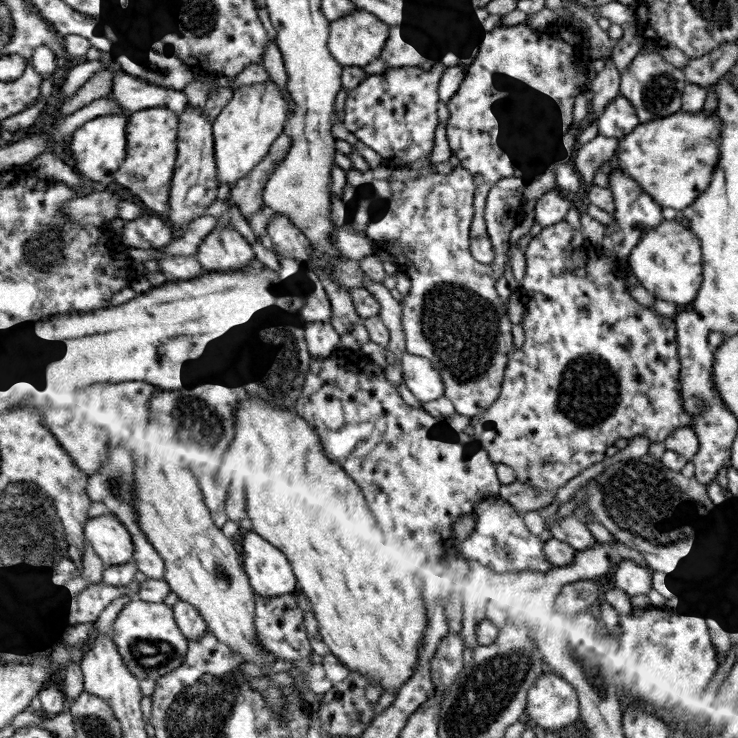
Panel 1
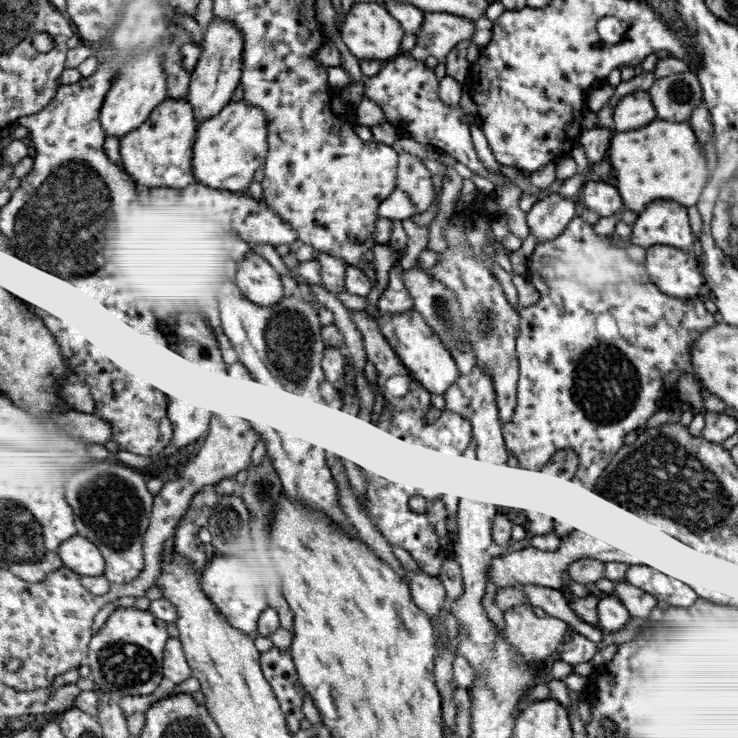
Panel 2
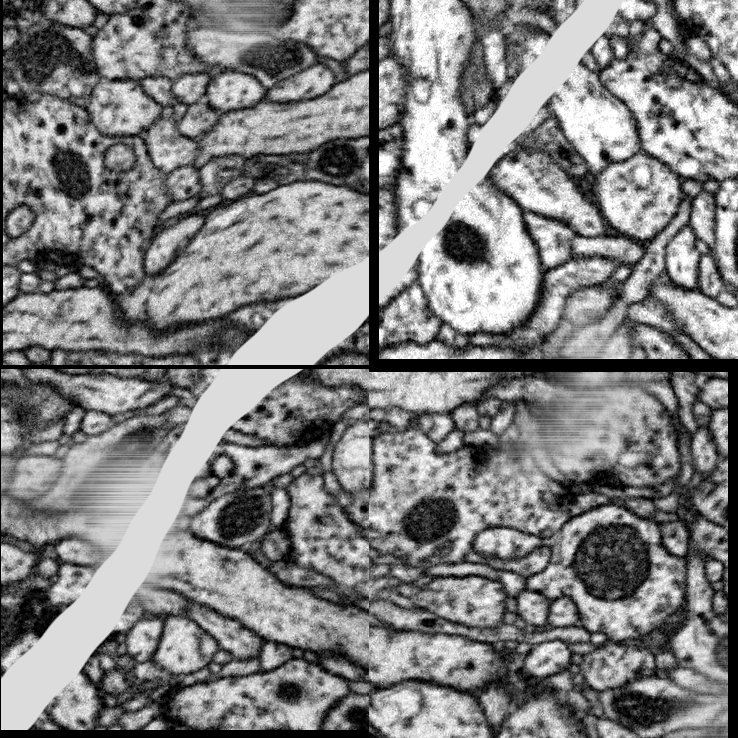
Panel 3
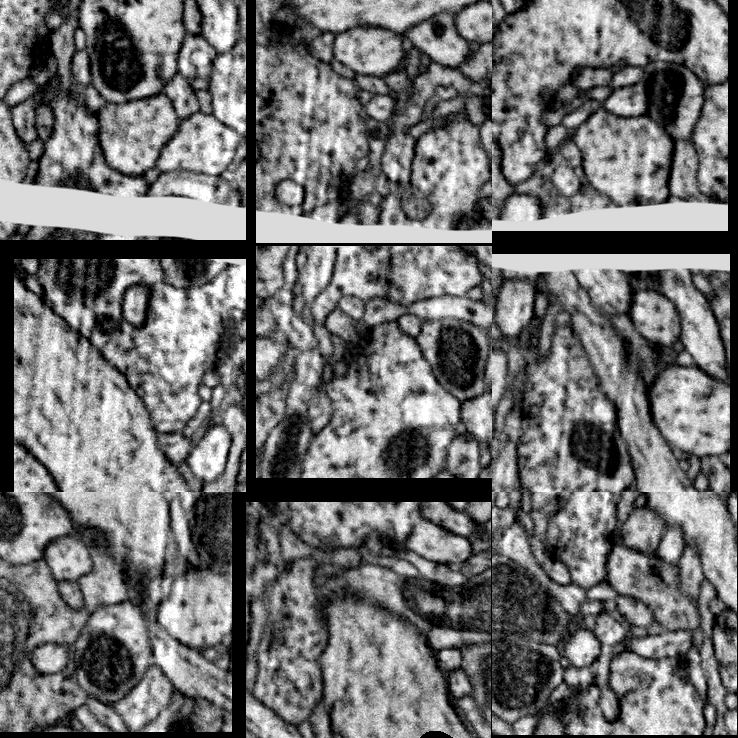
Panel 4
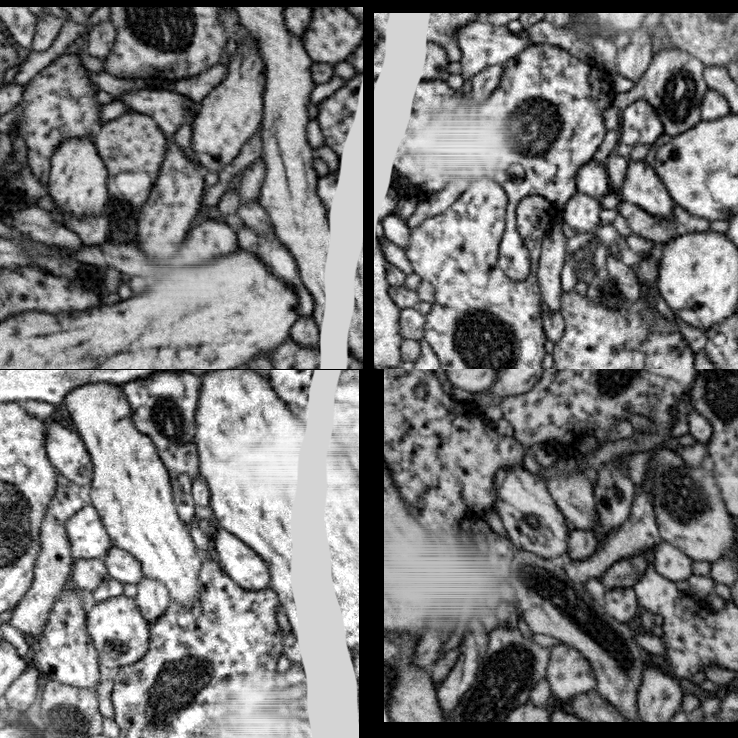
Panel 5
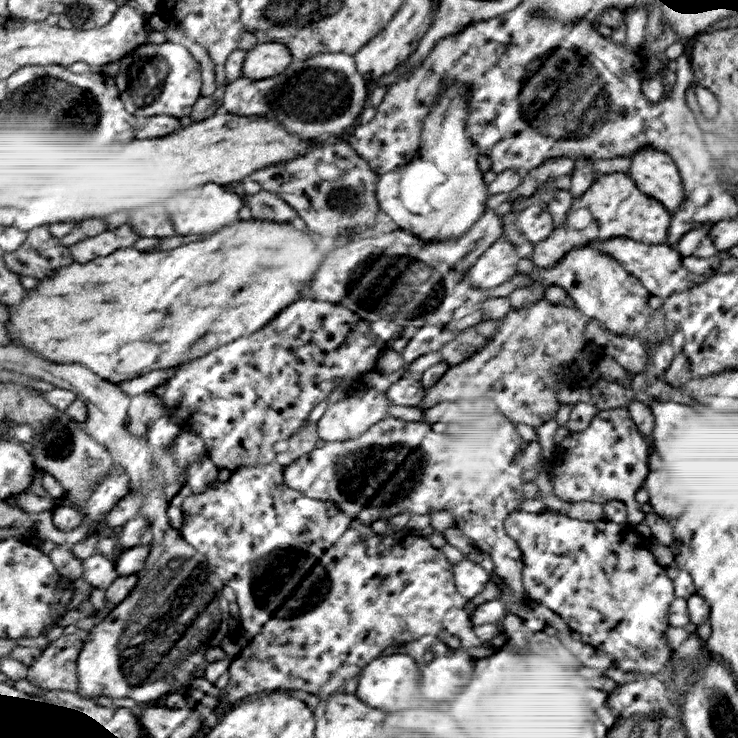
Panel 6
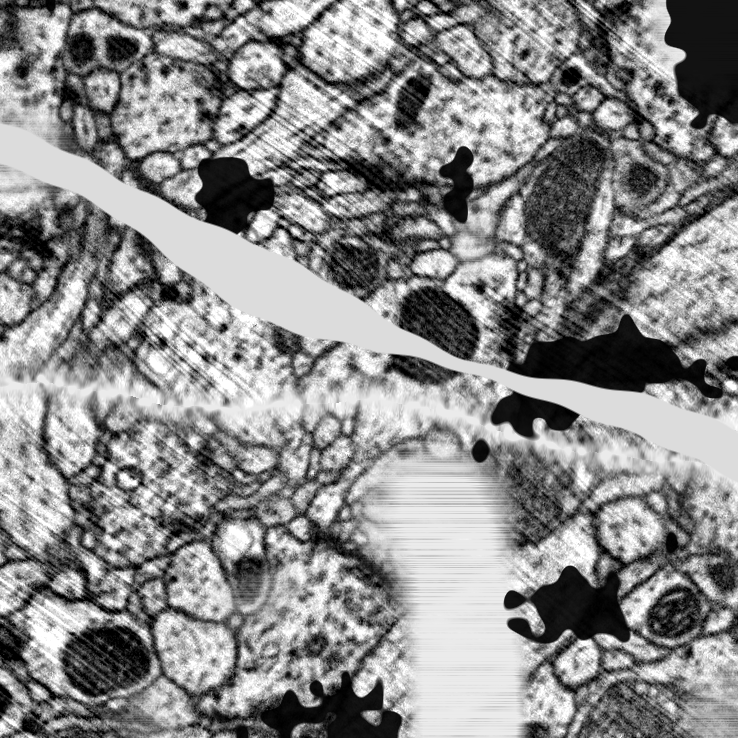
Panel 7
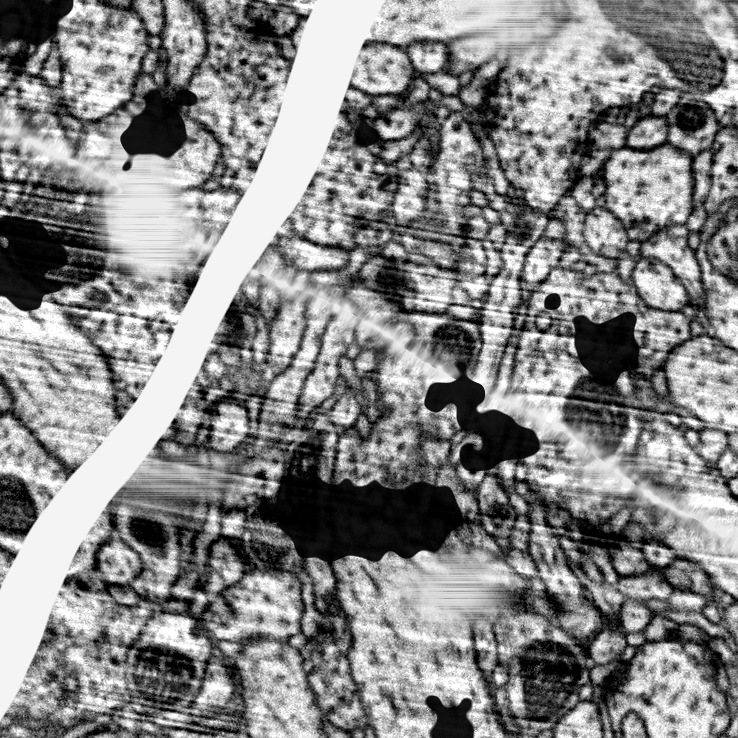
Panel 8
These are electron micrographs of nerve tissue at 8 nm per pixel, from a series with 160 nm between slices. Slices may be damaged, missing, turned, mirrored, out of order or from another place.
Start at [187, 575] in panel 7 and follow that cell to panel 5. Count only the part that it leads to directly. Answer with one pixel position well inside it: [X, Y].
[230, 116]

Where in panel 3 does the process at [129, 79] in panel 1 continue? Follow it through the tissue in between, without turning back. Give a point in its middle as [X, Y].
[680, 264]

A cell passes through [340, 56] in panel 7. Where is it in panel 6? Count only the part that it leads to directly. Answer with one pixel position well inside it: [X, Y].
[276, 730]

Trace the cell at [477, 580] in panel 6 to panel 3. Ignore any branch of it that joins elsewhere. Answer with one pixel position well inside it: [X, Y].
[533, 609]

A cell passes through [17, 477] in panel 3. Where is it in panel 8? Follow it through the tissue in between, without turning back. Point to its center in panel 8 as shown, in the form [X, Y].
[579, 737]

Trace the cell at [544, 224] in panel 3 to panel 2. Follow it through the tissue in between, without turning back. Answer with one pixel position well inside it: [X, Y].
[261, 281]

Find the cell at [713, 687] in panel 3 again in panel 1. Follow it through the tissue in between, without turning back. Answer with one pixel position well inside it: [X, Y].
[606, 85]

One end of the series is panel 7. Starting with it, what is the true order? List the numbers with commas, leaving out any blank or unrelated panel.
7, 4, 8, 2, 6, 1, 5, 3

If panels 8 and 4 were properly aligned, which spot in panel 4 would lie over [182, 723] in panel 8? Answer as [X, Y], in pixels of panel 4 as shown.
[129, 714]

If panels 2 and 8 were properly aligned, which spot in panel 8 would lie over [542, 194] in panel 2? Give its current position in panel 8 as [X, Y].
[544, 220]

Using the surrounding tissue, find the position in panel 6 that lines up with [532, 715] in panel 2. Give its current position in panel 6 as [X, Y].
[10, 460]

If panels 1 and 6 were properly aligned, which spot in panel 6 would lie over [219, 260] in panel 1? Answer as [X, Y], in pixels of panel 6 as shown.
[505, 254]

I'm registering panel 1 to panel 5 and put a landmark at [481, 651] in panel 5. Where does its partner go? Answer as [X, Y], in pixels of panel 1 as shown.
[456, 669]

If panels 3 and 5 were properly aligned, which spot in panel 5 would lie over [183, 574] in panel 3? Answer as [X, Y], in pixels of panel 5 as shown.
[617, 524]

